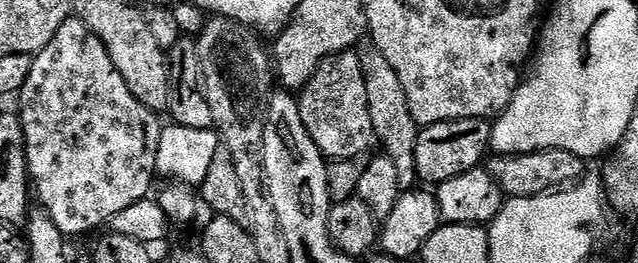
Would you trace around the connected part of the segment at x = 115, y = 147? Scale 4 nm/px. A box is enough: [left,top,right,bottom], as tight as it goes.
[17,17,161,236]

